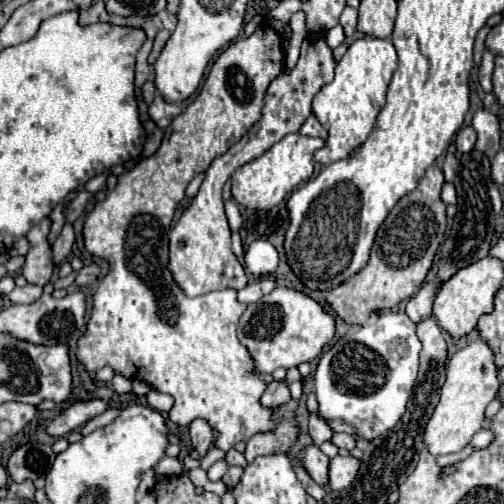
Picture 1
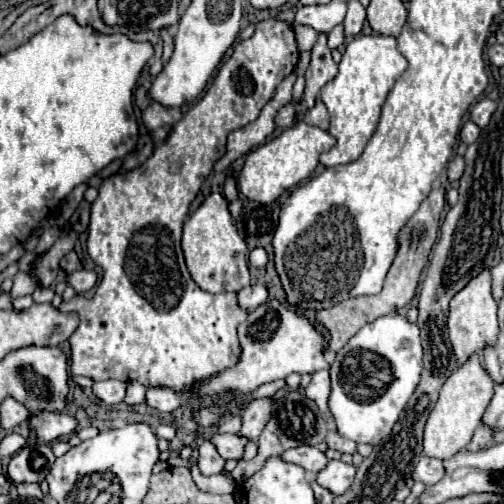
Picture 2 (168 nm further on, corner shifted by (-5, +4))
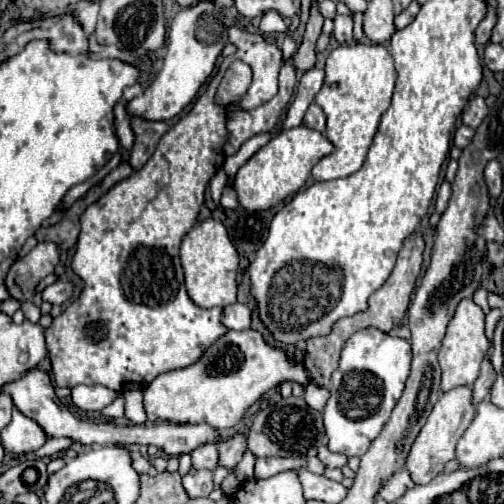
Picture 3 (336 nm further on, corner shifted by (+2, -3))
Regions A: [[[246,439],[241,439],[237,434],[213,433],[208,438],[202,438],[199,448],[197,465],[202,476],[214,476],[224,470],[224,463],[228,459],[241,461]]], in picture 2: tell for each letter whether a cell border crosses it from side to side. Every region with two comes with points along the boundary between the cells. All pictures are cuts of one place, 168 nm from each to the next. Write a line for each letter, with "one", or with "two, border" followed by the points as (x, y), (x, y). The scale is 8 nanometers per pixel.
A: two, border (208, 438), (215, 449), (226, 460)

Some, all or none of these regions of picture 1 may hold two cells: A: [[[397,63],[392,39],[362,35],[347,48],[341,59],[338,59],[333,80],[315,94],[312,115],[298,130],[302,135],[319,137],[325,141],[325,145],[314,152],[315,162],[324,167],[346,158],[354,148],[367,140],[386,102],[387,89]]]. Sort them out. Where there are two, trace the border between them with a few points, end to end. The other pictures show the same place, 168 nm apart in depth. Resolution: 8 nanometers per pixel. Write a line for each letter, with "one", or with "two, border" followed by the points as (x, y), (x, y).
A: two, border (312, 115), (326, 130), (327, 136), (324, 140)

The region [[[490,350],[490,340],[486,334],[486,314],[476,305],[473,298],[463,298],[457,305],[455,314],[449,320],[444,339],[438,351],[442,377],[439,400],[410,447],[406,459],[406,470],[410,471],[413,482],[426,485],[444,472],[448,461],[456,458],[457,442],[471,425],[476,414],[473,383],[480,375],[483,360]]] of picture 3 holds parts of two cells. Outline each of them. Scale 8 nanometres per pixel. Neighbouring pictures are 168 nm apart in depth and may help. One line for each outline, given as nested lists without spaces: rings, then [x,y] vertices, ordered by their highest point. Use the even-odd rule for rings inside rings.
[[[463,298],[457,305],[455,314],[449,320],[444,339],[438,351],[438,360],[442,377],[440,392],[447,392],[454,387],[473,386],[480,375],[483,360],[490,350],[490,340],[486,334],[486,314],[476,305],[473,298]]]
[[[464,385],[454,387],[447,392],[440,392],[439,400],[435,402],[417,439],[414,439],[406,459],[406,470],[410,471],[413,482],[426,485],[444,472],[447,462],[456,458],[457,442],[473,422],[475,414],[476,405],[474,405],[472,386]]]

